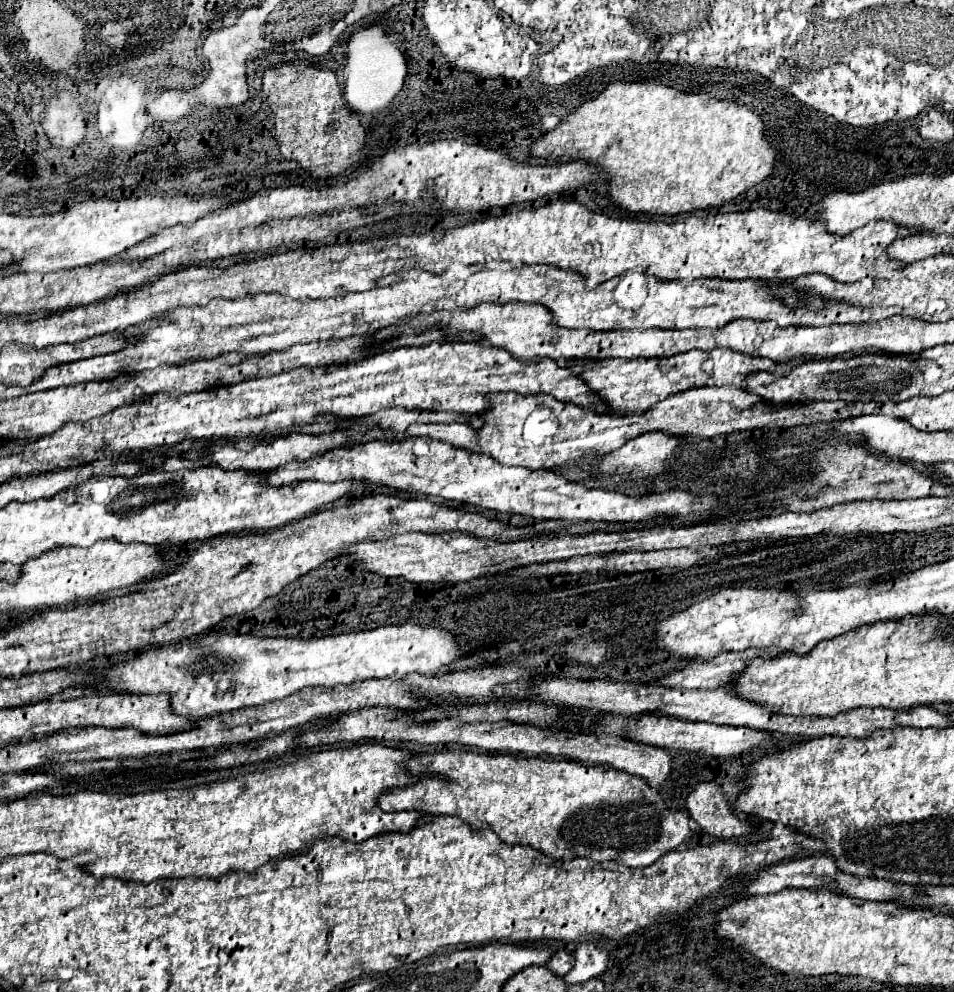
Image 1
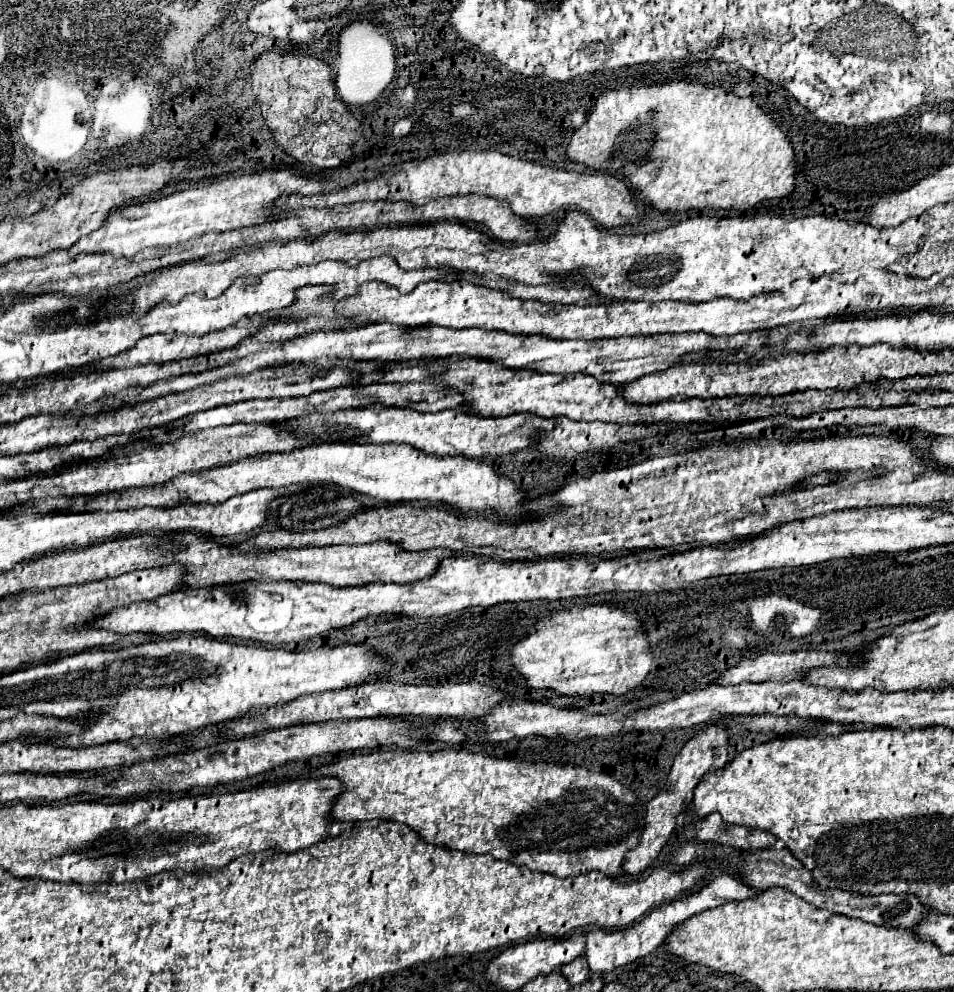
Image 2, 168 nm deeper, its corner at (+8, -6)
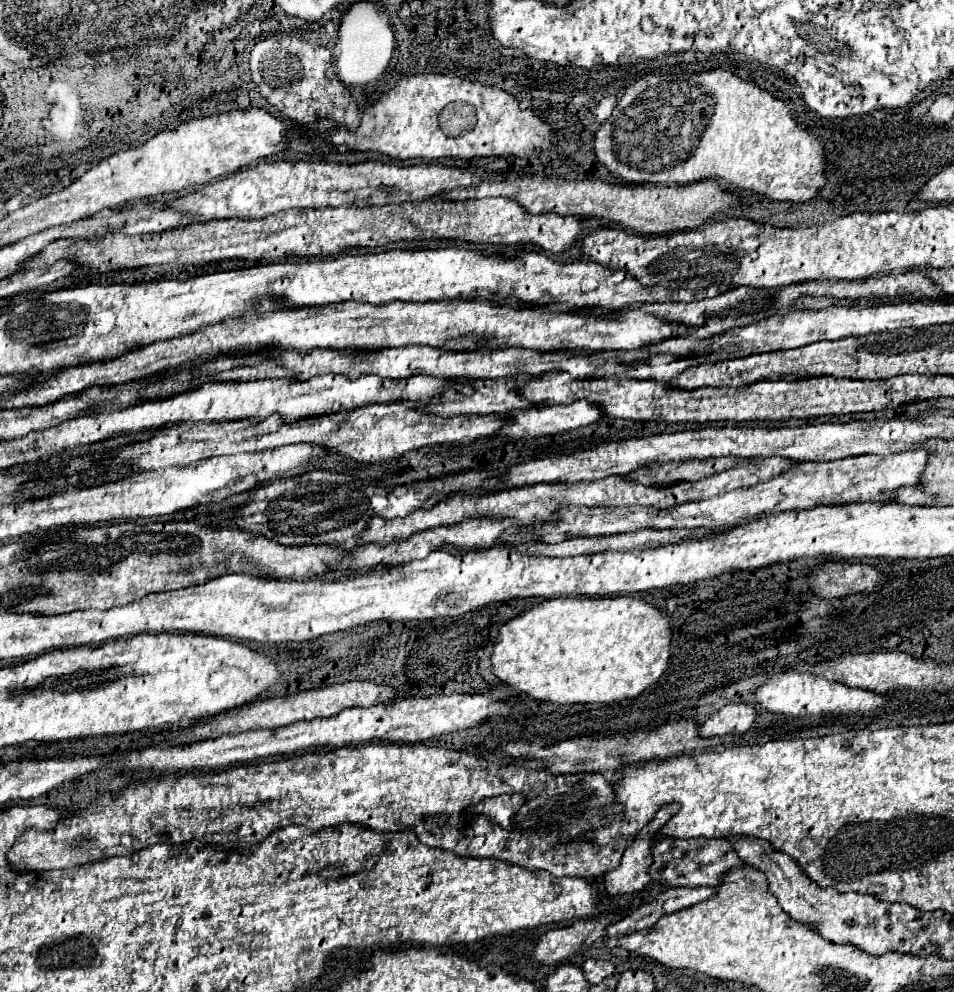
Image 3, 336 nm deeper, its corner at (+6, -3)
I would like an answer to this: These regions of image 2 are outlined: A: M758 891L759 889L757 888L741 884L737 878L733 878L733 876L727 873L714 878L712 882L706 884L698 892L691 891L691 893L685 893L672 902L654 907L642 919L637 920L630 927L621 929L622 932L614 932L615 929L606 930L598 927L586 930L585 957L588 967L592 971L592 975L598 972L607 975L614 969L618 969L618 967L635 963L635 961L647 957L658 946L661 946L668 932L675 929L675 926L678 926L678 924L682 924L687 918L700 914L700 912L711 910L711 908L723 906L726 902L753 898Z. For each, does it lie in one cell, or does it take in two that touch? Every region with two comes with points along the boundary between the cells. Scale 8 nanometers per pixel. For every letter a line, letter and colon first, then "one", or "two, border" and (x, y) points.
A: one

